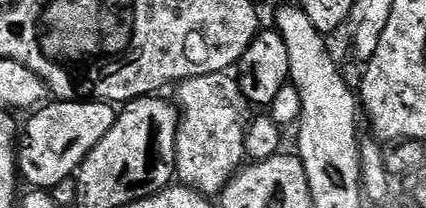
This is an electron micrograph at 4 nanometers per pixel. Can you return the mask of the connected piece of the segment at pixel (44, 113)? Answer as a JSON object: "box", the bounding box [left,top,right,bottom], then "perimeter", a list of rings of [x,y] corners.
{"box":[19,100,118,190],"perimeter":[[[63,100],[46,103],[38,107],[29,117],[31,118],[26,122],[25,128],[23,124],[23,139],[19,144],[19,168],[23,173],[24,183],[26,180],[29,186],[37,190],[57,190],[53,188],[59,187],[69,175],[70,179],[80,169],[82,162],[99,146],[101,139],[109,133],[113,123],[117,121],[118,113],[114,105],[104,102]]]}

